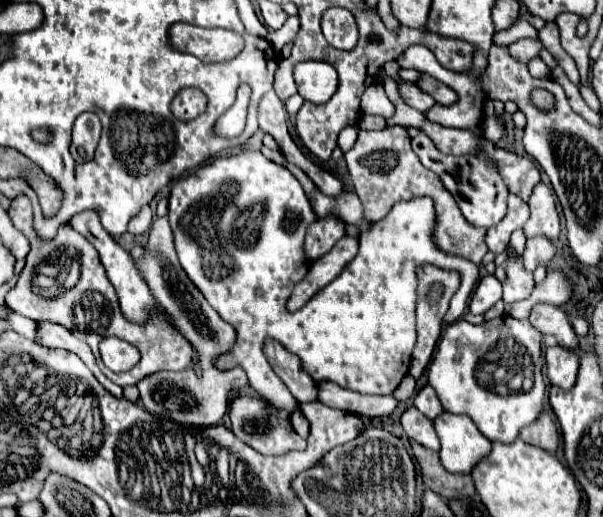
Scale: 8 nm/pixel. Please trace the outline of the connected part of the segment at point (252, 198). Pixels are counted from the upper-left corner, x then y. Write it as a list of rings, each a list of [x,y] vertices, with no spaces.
[[[243,151],[239,155],[219,157],[199,167],[185,179],[179,179],[171,187],[167,217],[175,235],[175,249],[181,267],[209,301],[209,305],[219,313],[219,317],[237,331],[233,347],[219,355],[217,369],[229,371],[237,365],[243,367],[249,377],[249,385],[261,397],[267,401],[271,399],[273,405],[287,411],[293,409],[285,407],[287,399],[281,401],[283,381],[271,371],[271,365],[263,355],[265,337],[273,337],[287,351],[295,353],[301,359],[301,369],[315,383],[333,381],[339,387],[363,395],[391,395],[399,387],[401,379],[409,373],[411,353],[415,347],[415,267],[421,263],[433,263],[437,267],[455,269],[461,273],[461,287],[453,295],[449,307],[449,325],[463,317],[473,287],[479,281],[479,265],[443,251],[433,241],[435,205],[429,197],[417,197],[395,203],[381,221],[371,223],[371,227],[361,233],[355,259],[343,267],[339,277],[316,293],[303,309],[289,313],[285,303],[291,295],[293,283],[301,281],[311,267],[311,259],[305,255],[303,243],[305,231],[317,221],[317,215],[313,213],[299,181],[285,167],[269,161],[259,151]]]

